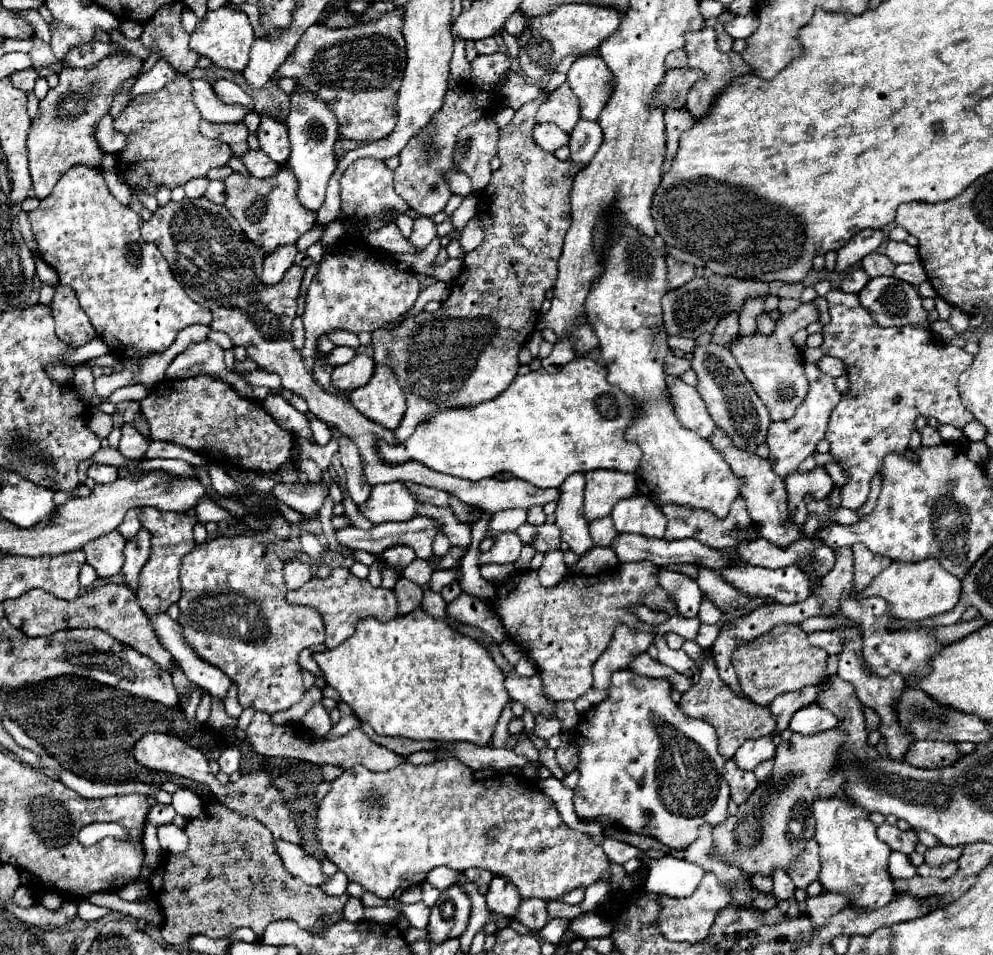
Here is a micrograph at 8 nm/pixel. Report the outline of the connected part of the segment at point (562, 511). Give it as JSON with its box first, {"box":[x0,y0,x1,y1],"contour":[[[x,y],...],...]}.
{"box":[555,474,593,556],"contour":[[[571,474],[559,488],[559,500],[555,510],[555,524],[561,530],[561,540],[567,542],[577,556],[583,556],[593,546],[587,530],[587,520],[583,516],[583,490],[583,474]]]}

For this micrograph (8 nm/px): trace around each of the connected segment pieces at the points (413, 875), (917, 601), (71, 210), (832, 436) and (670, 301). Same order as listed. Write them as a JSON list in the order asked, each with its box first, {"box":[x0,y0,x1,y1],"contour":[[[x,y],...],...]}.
[{"box":[317,758,609,900],"contour":[[[455,758],[435,760],[433,764],[419,764],[419,766],[405,762],[405,764],[401,764],[401,766],[393,768],[393,770],[387,770],[387,772],[371,772],[371,770],[367,770],[363,766],[347,768],[337,780],[333,780],[331,790],[325,794],[325,798],[319,804],[319,812],[317,812],[317,838],[319,838],[319,844],[321,844],[323,852],[327,854],[327,858],[341,872],[345,872],[351,882],[361,884],[367,892],[373,892],[373,894],[377,894],[381,898],[393,896],[393,892],[397,888],[407,890],[411,886],[417,886],[417,884],[425,882],[427,872],[431,872],[437,866],[447,866],[447,868],[459,870],[459,872],[463,872],[467,868],[473,868],[473,866],[485,868],[491,874],[507,876],[517,886],[517,890],[519,890],[519,894],[523,898],[541,898],[541,900],[557,900],[559,896],[563,896],[563,894],[567,894],[567,892],[571,892],[571,890],[575,890],[579,886],[585,888],[585,886],[597,882],[599,874],[609,868],[609,858],[605,856],[603,848],[593,842],[593,838],[589,834],[583,834],[579,830],[569,828],[563,822],[555,802],[549,796],[545,796],[539,788],[529,788],[529,786],[517,782],[515,778],[519,778],[519,776],[491,776],[491,778],[495,778],[493,780],[495,784],[487,788],[485,784],[481,784],[481,780],[473,780],[471,768],[467,768],[465,764],[459,764],[459,760],[455,760]]]},{"box":[859,558,961,620],"contour":[[[927,558],[919,562],[901,562],[901,560],[891,562],[891,566],[885,568],[881,574],[877,574],[873,582],[859,596],[861,598],[881,596],[891,604],[891,614],[895,618],[919,620],[951,610],[959,600],[959,592],[961,592],[959,578],[943,570],[935,558]]]},{"box":[29,166,211,358],"contour":[[[73,166],[67,170],[53,188],[53,194],[47,196],[37,210],[29,212],[29,222],[33,226],[41,258],[57,270],[59,282],[73,286],[81,308],[115,356],[131,358],[135,354],[163,352],[183,328],[191,324],[211,324],[211,312],[195,304],[185,294],[183,286],[179,286],[179,282],[173,278],[167,260],[155,248],[155,244],[141,240],[141,216],[113,198],[99,170],[87,166]]]},{"box":[821,290,973,510],"contour":[[[831,290],[827,296],[831,322],[823,328],[821,350],[825,356],[835,356],[845,364],[845,374],[849,380],[849,390],[841,396],[835,406],[825,440],[829,442],[829,454],[837,460],[841,470],[847,476],[847,482],[841,486],[841,506],[857,510],[865,504],[871,488],[871,478],[883,472],[883,460],[891,452],[907,452],[909,438],[915,430],[915,420],[919,416],[937,418],[939,424],[951,424],[955,428],[965,428],[973,416],[961,404],[957,378],[971,364],[971,354],[963,352],[955,344],[935,342],[931,332],[923,326],[901,326],[901,328],[883,328],[873,322],[869,312],[859,304],[857,294],[847,294],[841,290]]]},{"box":[663,276,769,338],"contour":[[[709,276],[709,278],[693,278],[691,282],[669,290],[663,296],[663,320],[669,336],[685,336],[699,338],[701,334],[713,332],[717,320],[725,314],[739,310],[747,296],[767,296],[769,284],[759,280],[739,280],[731,276]]]}]

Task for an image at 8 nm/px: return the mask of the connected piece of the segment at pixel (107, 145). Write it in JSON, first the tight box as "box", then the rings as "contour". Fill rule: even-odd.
{"box":[95,114,127,154],"contour":[[[105,114],[105,116],[97,122],[95,136],[97,136],[97,142],[99,142],[101,150],[105,150],[105,152],[109,152],[109,154],[121,152],[121,150],[127,146],[127,138],[123,136],[123,132],[115,132],[115,128],[113,128],[113,118],[111,118],[109,114]]]}

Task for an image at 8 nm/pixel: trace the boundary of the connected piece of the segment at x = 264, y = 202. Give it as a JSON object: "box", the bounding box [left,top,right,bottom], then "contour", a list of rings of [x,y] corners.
{"box":[225,164,317,252],"contour":[[[283,164],[279,172],[273,178],[259,180],[255,176],[243,176],[239,172],[233,172],[225,184],[225,208],[231,212],[231,216],[241,224],[243,232],[249,240],[259,242],[267,252],[273,252],[277,246],[283,244],[295,244],[299,236],[303,236],[307,230],[313,228],[317,222],[317,216],[311,216],[307,208],[303,208],[297,198],[297,184],[295,176],[291,176],[291,168]]]}

